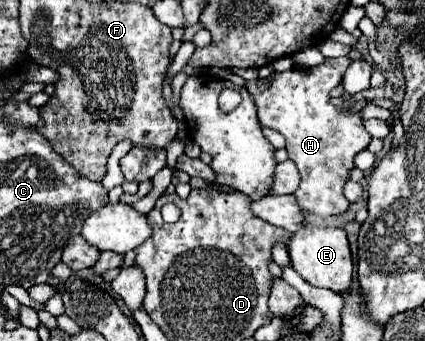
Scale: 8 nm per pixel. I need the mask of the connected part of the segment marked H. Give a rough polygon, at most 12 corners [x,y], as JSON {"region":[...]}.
{"region":[[348,57],[246,83],[286,139],[298,207],[342,215],[372,139],[366,103],[330,103]]}

